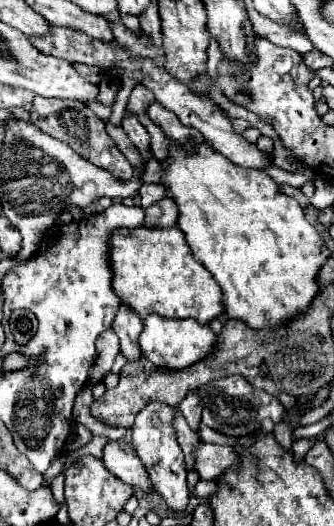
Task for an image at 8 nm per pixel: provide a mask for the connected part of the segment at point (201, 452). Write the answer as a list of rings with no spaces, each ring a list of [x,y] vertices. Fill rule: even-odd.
[[[200,444],[196,450],[196,470],[202,476],[202,480],[214,480],[228,468],[238,468],[238,462],[238,454],[230,446]]]

